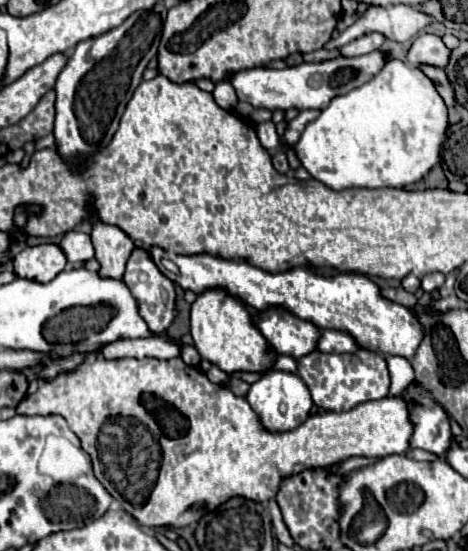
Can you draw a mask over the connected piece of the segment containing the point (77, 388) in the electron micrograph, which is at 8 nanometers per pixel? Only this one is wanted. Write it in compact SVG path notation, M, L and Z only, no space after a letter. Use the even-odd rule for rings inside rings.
M89 358L89 362L81 364L75 372L59 374L53 382L43 382L35 394L25 396L19 402L17 414L61 414L67 420L69 428L79 436L83 450L91 456L97 480L125 508L125 512L129 512L143 526L149 528L183 528L195 524L207 510L217 508L221 502L233 496L243 496L257 502L275 498L283 476L297 474L297 470L309 466L329 468L337 462L347 460L349 456L373 458L405 454L409 450L409 438L413 432L413 424L409 422L409 414L401 396L363 402L361 406L355 406L353 410L341 414L315 414L309 416L295 430L269 432L263 428L259 414L249 406L245 398L235 396L227 386L209 382L209 378L199 368L187 366L181 358ZM177 438L187 438L187 448L185 443L177 445Z

